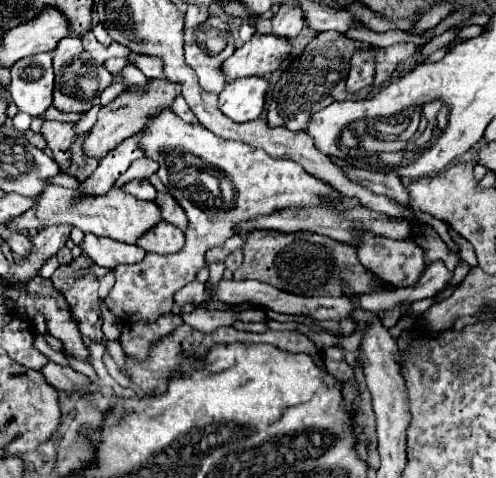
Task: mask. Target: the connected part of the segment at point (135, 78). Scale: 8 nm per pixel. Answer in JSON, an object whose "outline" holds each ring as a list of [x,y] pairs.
{"outline":[[[128,65],[120,75],[124,75],[124,79],[128,81],[128,89],[130,87],[146,87],[146,77],[136,65]]]}

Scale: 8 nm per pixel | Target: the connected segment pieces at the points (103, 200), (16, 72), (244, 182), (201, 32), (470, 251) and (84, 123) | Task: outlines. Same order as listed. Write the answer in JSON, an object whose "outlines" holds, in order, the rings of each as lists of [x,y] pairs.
{"outlines":[[[[48,185],[42,191],[42,195],[34,201],[34,205],[22,215],[18,215],[16,219],[12,219],[10,223],[6,223],[6,227],[18,229],[18,231],[28,231],[28,229],[40,231],[48,225],[70,223],[82,229],[84,233],[92,233],[96,237],[110,237],[110,239],[124,241],[124,243],[136,243],[146,231],[150,231],[162,221],[164,217],[162,217],[162,209],[158,203],[140,201],[138,197],[128,195],[122,189],[112,189],[108,191],[108,195],[102,195],[102,197],[80,199],[74,189],[66,189],[60,185]]],[[[32,55],[16,61],[12,65],[10,95],[20,111],[36,117],[52,105],[54,91],[54,73],[52,73],[52,55]]],[[[170,109],[150,119],[144,133],[140,147],[144,147],[146,157],[160,163],[158,177],[186,211],[190,227],[186,229],[186,245],[176,255],[148,253],[140,263],[116,267],[116,283],[104,303],[126,325],[156,321],[170,313],[174,293],[196,279],[198,271],[206,267],[206,251],[230,239],[238,231],[240,221],[254,221],[286,207],[326,207],[338,211],[362,207],[358,199],[340,195],[322,179],[308,175],[298,163],[274,159],[240,141],[222,139],[202,125],[184,123]]],[[[208,17],[202,25],[198,25],[194,29],[186,29],[184,31],[184,55],[186,55],[186,63],[196,71],[202,89],[218,95],[228,85],[226,75],[222,71],[222,63],[236,51],[236,43],[234,43],[232,35],[228,33],[228,29],[218,27],[216,23],[226,23],[226,21],[222,21],[220,17]]],[[[449,227],[449,232],[453,237],[453,240],[460,247],[458,254],[460,257],[469,265],[473,267],[478,267],[478,261],[475,254],[474,247],[461,235],[459,235],[452,227]]],[[[95,105],[90,110],[85,112],[82,117],[76,122],[75,129],[77,137],[81,137],[92,129],[97,120],[97,114],[100,108],[100,105]]]]}

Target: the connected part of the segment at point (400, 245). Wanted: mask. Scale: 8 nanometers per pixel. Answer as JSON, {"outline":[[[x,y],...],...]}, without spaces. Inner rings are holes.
{"outline":[[[364,235],[358,245],[360,263],[392,287],[412,287],[424,273],[424,249],[414,241],[392,241]]]}

